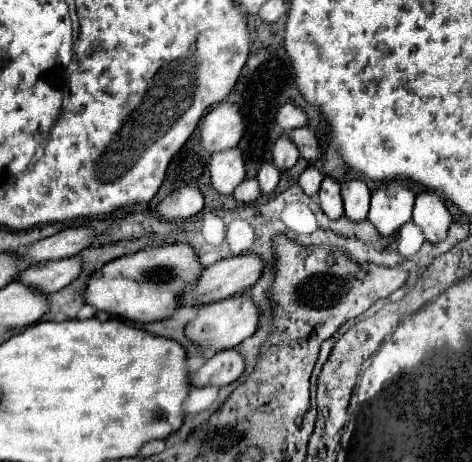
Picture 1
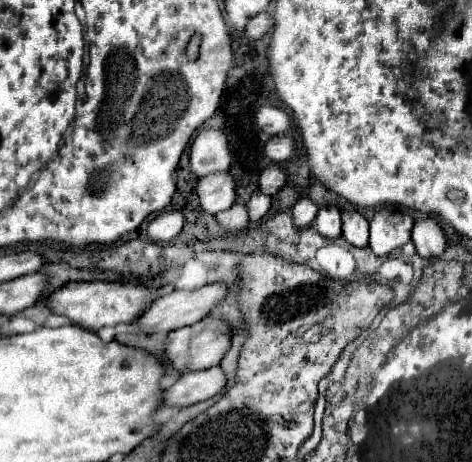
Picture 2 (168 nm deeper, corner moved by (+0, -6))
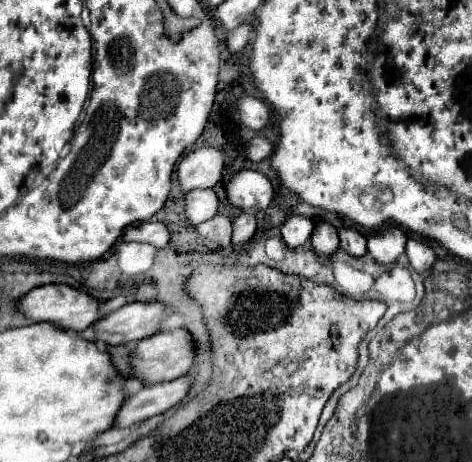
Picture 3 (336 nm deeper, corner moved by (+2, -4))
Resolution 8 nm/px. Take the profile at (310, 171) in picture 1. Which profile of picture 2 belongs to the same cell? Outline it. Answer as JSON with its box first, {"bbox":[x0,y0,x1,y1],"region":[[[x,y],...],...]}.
{"bbox":[292,198,318,228],"region":[[[300,198],[296,204],[294,204],[294,208],[292,208],[292,216],[294,216],[294,224],[298,226],[298,228],[306,228],[306,226],[310,226],[312,222],[314,222],[314,218],[316,218],[316,212],[318,212],[318,206],[310,200],[310,198]]]}

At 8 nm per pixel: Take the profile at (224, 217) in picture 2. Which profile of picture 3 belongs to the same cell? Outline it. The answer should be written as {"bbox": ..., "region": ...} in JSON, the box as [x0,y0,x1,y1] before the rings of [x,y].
{"bbox":[196,214,232,250],"region":[[[218,214],[212,220],[196,226],[198,242],[206,246],[208,250],[222,250],[230,246],[230,236],[232,236],[232,222],[230,218]]]}

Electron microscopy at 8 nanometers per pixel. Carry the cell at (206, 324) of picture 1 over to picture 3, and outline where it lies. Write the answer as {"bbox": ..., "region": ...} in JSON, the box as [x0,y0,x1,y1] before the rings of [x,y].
{"bbox":[130,328,194,384],"region":[[[182,328],[174,332],[160,332],[154,336],[148,336],[136,344],[136,348],[130,354],[130,368],[134,378],[138,378],[144,384],[158,384],[168,382],[184,376],[194,364],[194,348],[190,334]]]}

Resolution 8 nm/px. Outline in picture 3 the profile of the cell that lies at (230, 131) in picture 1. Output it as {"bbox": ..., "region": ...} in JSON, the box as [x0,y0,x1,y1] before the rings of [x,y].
{"bbox":[178,146,224,192],"region":[[[202,146],[188,152],[178,164],[178,184],[182,192],[194,188],[212,188],[222,176],[224,156],[214,146]]]}

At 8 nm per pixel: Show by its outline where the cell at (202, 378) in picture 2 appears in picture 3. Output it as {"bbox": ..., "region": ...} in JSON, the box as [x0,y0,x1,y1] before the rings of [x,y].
{"bbox":[112,376,192,428],"region":[[[188,376],[176,378],[172,382],[144,386],[140,392],[126,396],[124,404],[120,406],[112,428],[128,428],[136,422],[152,418],[156,414],[164,414],[168,408],[176,406],[192,388]]]}

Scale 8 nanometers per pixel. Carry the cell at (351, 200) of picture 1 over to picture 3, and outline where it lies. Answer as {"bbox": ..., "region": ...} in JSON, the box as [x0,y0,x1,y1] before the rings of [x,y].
{"bbox":[338,228,366,258],"region":[[[342,228],[342,230],[338,230],[338,236],[340,236],[340,248],[344,252],[348,252],[350,256],[360,258],[366,254],[366,238],[358,230]]]}

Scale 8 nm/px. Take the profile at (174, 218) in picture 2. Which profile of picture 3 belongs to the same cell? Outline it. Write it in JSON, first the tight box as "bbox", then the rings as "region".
{"bbox":[124,222,170,248],"region":[[[144,222],[124,230],[124,242],[146,242],[154,248],[164,248],[170,240],[170,234],[162,222]]]}

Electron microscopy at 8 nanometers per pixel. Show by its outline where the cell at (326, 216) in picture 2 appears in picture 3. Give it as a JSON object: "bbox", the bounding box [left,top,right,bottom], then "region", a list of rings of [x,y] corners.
{"bbox":[312,222,338,260],"region":[[[320,222],[316,224],[314,232],[312,232],[312,248],[314,252],[318,252],[318,256],[324,260],[324,258],[330,258],[336,250],[338,250],[338,234],[336,234],[336,228],[326,224],[326,222]]]}

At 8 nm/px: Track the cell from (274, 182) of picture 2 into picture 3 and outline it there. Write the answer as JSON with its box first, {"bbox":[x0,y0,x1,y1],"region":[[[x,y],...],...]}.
{"bbox":[226,168,274,212],"region":[[[244,168],[232,174],[232,178],[226,184],[228,204],[240,210],[246,210],[246,212],[258,212],[258,210],[268,208],[272,202],[272,194],[274,194],[274,188],[270,180],[256,170]]]}

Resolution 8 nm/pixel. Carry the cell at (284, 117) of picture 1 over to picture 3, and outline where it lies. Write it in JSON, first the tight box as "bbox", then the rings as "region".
{"bbox":[236,96,270,130],"region":[[[242,96],[236,100],[236,114],[238,120],[250,128],[250,130],[262,130],[268,126],[270,122],[270,106],[264,104],[258,98],[250,98],[250,96]]]}

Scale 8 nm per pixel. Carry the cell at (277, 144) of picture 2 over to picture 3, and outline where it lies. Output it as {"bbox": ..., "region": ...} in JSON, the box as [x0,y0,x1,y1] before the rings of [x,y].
{"bbox":[244,136,272,162],"region":[[[256,136],[256,138],[252,138],[250,142],[246,142],[244,152],[246,152],[246,158],[248,158],[248,160],[260,162],[260,160],[264,160],[264,158],[268,158],[268,156],[272,154],[272,144],[270,144],[266,138]]]}

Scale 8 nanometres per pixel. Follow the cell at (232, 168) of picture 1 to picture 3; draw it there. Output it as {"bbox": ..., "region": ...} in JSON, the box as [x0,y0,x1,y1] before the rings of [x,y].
{"bbox":[186,190,218,226],"region":[[[192,190],[186,194],[186,218],[190,226],[198,226],[218,214],[218,196],[214,190]]]}

